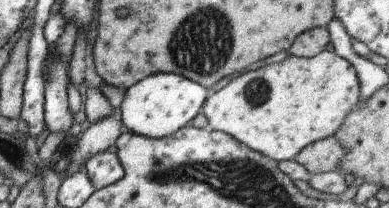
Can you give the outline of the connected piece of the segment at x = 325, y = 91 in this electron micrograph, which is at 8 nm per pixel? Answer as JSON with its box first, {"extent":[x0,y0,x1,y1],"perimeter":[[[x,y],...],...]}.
{"extent":[200,47,359,163],"perimeter":[[[328,47],[309,59],[288,55],[277,64],[249,70],[218,89],[209,94],[200,111],[207,119],[207,128],[229,134],[241,145],[279,163],[293,159],[305,146],[340,129],[344,119],[358,104],[359,82],[353,66]]]}

